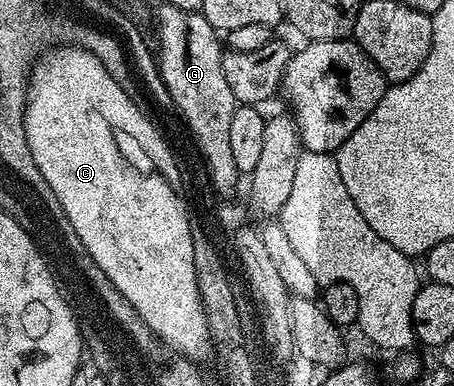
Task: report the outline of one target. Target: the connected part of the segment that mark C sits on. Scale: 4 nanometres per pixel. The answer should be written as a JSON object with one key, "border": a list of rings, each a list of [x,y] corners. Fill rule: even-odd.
{"border":[[[55,48],[53,52],[42,58],[39,64],[34,66],[28,80],[26,91],[26,103],[30,107],[30,117],[26,117],[26,129],[30,129],[30,149],[34,149],[34,157],[38,157],[38,165],[42,165],[44,183],[49,185],[59,200],[63,213],[75,229],[80,243],[87,249],[100,271],[112,279],[116,291],[123,296],[128,304],[137,311],[144,323],[151,328],[152,333],[159,342],[171,345],[178,354],[186,359],[199,359],[210,355],[210,328],[206,322],[206,312],[202,306],[202,296],[198,290],[198,277],[193,261],[193,228],[190,223],[190,213],[186,210],[186,201],[182,198],[182,177],[178,174],[178,165],[174,162],[174,153],[170,150],[168,142],[162,138],[162,133],[146,118],[146,113],[137,104],[135,98],[124,93],[123,87],[108,75],[104,64],[94,54],[86,50],[75,48]]]}

